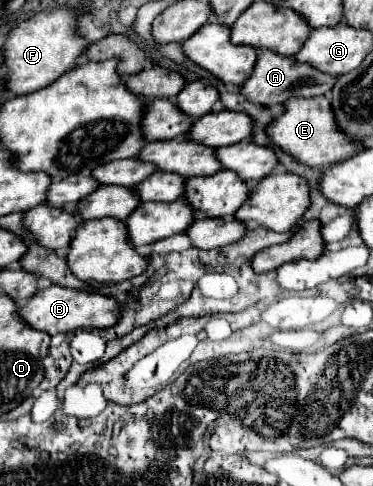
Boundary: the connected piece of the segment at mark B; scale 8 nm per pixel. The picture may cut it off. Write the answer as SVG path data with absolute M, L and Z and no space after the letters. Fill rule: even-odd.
M49 286L45 290L39 290L29 302L27 306L23 304L23 308L19 310L21 318L31 324L37 330L43 330L51 336L59 334L59 332L75 332L81 328L111 328L115 326L115 322L119 322L119 314L121 314L121 306L119 302L115 302L115 298L111 296L103 296L99 292L89 292L89 290L71 290L71 288L63 288L63 286Z

